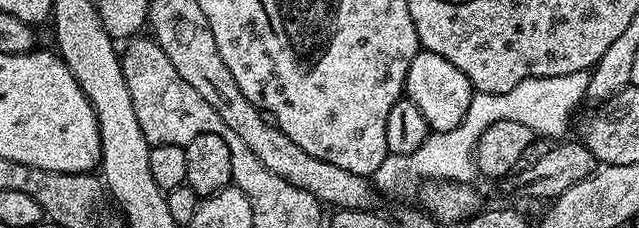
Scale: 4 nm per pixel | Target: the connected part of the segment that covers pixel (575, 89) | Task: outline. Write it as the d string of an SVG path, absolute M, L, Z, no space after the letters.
M573 71L571 75L522 79L518 87L505 93L473 92L470 107L458 127L441 133L429 132L426 143L422 143L422 147L418 147L418 151L410 155L389 155L374 174L375 188L379 192L381 189L388 197L404 197L407 193L417 192L421 179L471 182L477 176L474 158L478 139L491 125L499 121L522 123L530 127L530 131L537 138L563 138L567 134L564 132L568 129L568 119L572 112L580 100L583 102L588 96L591 78L589 71Z

